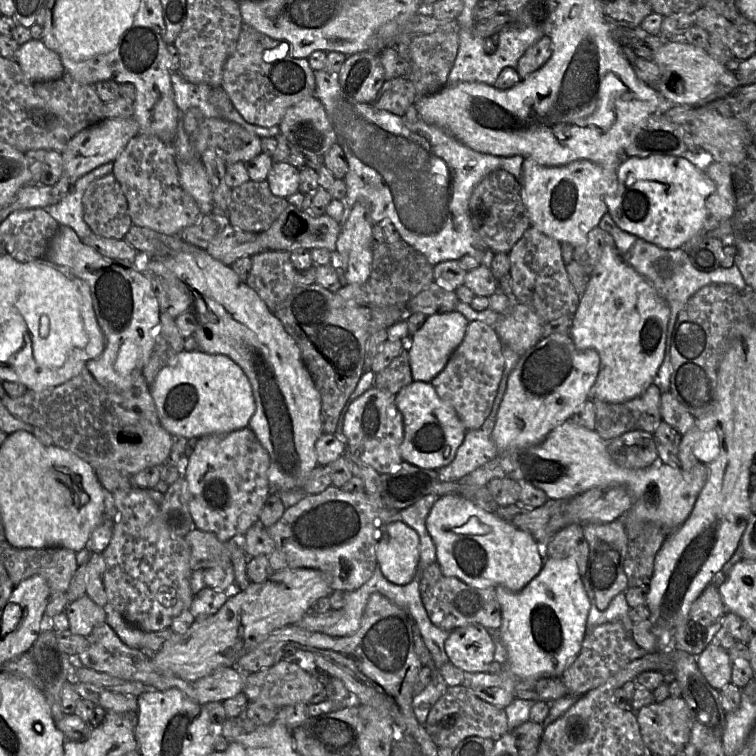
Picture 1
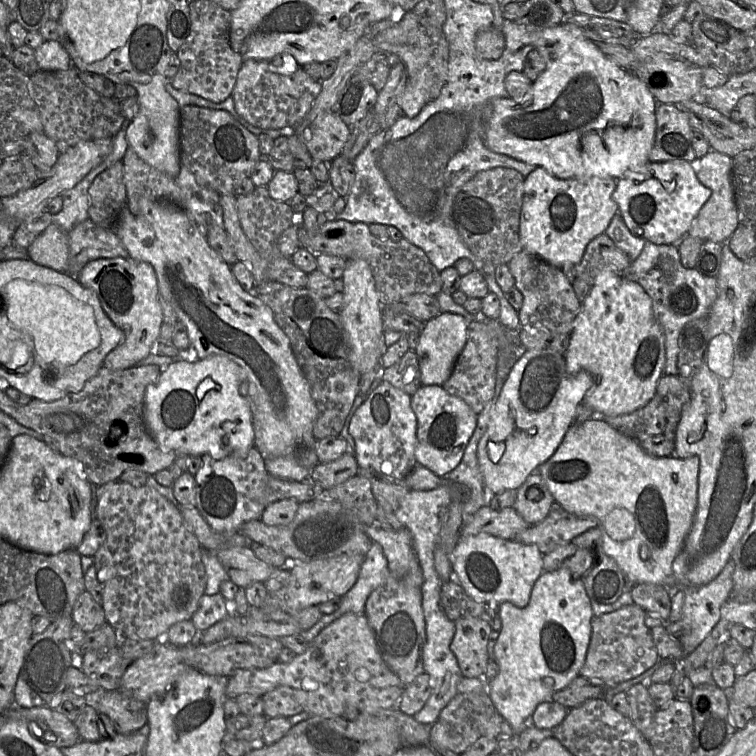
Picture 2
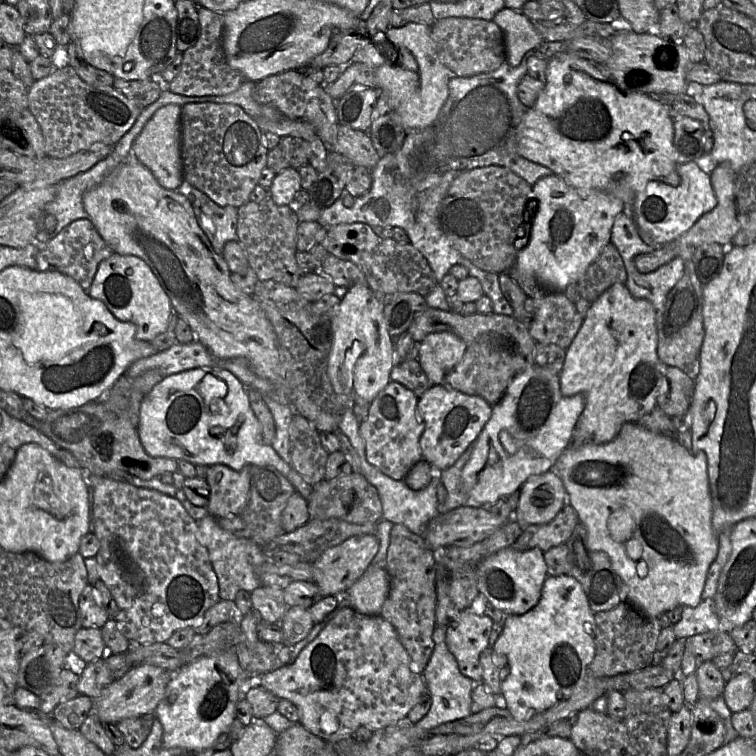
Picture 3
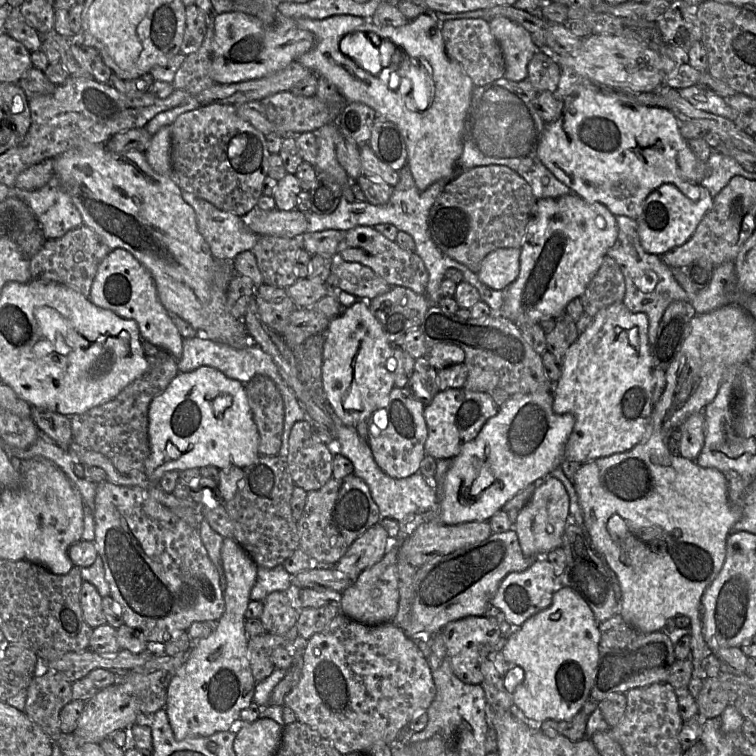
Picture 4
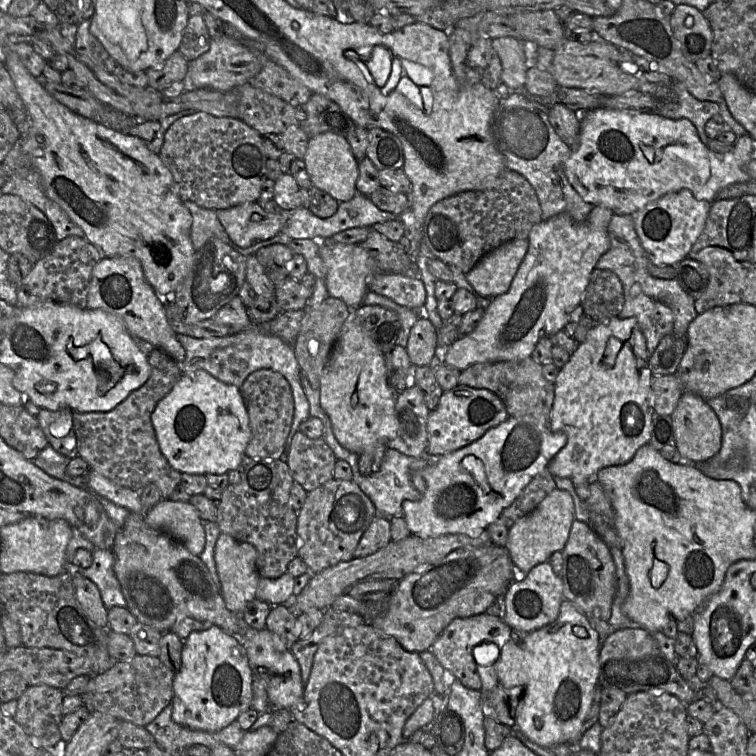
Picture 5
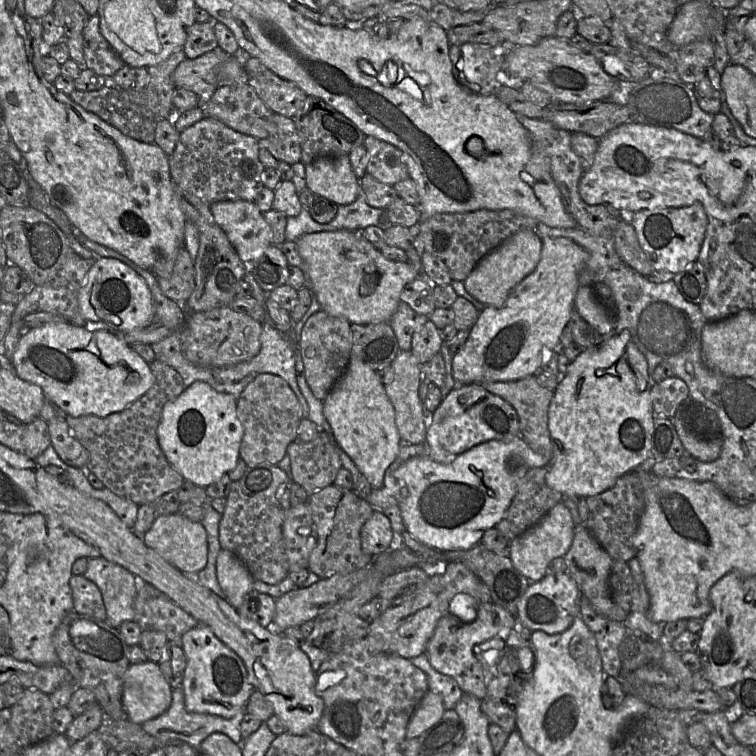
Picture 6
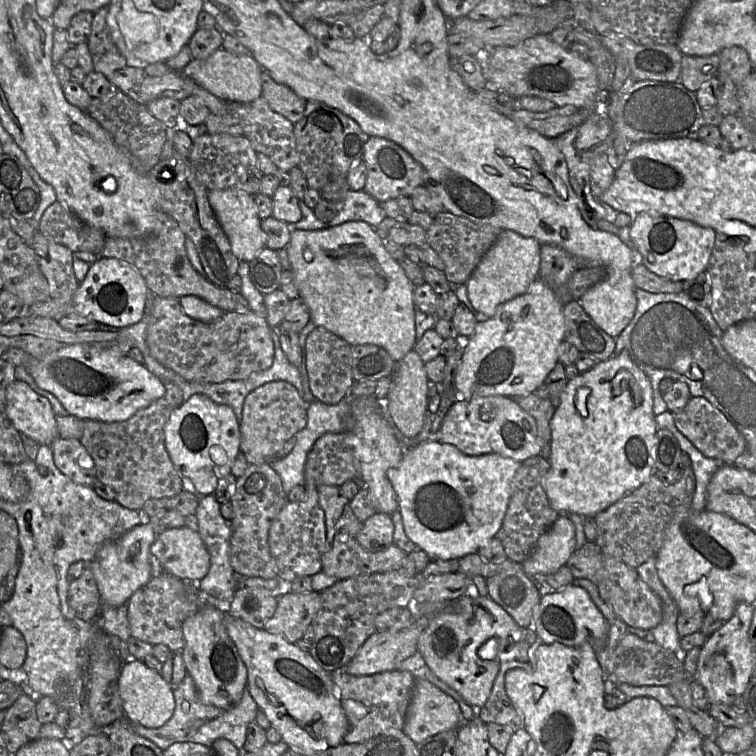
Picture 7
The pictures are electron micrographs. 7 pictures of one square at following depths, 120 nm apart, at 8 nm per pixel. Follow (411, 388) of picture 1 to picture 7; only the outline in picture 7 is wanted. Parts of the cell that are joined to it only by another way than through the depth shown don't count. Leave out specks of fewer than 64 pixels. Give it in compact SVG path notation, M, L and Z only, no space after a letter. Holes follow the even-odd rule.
M473 396L469 401L457 399L443 418L437 440L455 446L465 455L494 453L520 463L541 453L534 418L513 398L504 396Z

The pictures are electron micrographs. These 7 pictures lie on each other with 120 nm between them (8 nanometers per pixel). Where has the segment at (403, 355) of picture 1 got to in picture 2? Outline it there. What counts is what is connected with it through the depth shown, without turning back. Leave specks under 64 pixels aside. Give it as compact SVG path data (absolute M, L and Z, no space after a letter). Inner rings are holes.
M408 350L398 362L382 369L381 380L390 383L411 396L415 394L422 386L416 353Z

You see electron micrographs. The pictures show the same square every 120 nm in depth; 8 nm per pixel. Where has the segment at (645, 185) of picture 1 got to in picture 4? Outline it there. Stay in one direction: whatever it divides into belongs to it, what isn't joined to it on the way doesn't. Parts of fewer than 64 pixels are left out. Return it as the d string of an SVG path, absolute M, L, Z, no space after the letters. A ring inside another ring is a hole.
M673 183L661 185L648 195L637 220L638 234L643 249L648 253L662 256L681 246L692 237L713 205L714 198L705 187L700 187L699 200L692 200Z

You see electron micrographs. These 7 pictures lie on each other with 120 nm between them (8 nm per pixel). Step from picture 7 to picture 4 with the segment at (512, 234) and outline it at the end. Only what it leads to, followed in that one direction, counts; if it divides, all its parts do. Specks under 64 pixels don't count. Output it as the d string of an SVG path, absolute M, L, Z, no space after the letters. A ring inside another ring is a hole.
M499 248L490 252L477 272L480 281L494 290L506 290L518 277L520 254L520 248Z

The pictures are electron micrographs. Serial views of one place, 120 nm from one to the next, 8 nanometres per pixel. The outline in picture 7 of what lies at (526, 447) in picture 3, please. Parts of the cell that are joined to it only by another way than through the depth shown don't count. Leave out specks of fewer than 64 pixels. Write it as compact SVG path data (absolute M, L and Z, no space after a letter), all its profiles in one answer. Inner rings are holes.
M428 440L405 450L400 463L387 471L397 495L407 537L419 549L442 560L460 559L478 551L499 531L512 493L512 482L521 463L499 454L469 456L455 446Z

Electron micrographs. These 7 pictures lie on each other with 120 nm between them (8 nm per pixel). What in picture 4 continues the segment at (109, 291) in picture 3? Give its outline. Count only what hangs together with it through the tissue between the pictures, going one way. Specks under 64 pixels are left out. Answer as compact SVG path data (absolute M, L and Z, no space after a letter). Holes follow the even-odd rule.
M122 248L110 250L100 262L89 299L98 307L111 310L124 319L136 321L142 340L167 351L176 360L182 356L183 337L174 323L173 316L159 300L150 271L129 251Z

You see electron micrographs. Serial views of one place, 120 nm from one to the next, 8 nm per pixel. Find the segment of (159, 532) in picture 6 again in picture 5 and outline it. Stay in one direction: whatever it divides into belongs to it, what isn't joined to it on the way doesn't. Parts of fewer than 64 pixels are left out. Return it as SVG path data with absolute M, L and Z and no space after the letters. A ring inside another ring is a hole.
M161 500L145 513L146 524L183 544L195 556L205 548L206 536L197 509L189 502Z

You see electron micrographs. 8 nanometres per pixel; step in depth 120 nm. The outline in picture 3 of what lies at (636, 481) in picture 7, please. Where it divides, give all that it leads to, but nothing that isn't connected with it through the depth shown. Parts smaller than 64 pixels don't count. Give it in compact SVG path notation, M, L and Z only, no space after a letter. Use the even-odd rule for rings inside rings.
M614 284L591 303L579 331L566 350L559 374L563 396L582 394L585 398L570 448L610 442L623 424L636 422L657 406L662 387L662 366L665 366L658 357L657 345L652 303L634 298L625 284Z

